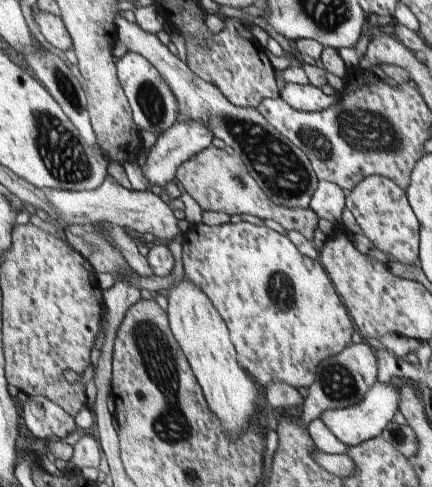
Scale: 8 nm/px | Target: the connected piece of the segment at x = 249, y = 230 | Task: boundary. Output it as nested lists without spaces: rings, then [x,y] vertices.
[[[244,221],[208,226],[191,225],[184,234],[183,267],[185,276],[199,286],[214,303],[230,328],[239,362],[262,388],[272,383],[286,383],[294,388],[308,388],[316,380],[316,367],[325,358],[340,354],[352,344],[356,326],[336,292],[319,259],[304,256],[290,239],[269,227]]]

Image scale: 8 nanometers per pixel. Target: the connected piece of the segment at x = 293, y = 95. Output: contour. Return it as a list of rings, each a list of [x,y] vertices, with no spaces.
[[[286,83],[280,94],[280,98],[284,99],[292,108],[306,112],[326,110],[337,103],[342,96],[339,91],[332,95],[326,95],[321,88],[310,83],[307,85]]]

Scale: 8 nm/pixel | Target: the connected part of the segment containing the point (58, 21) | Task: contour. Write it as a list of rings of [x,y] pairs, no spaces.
[[[36,4],[32,7],[32,16],[42,36],[52,46],[64,51],[73,48],[74,40],[71,38],[71,33],[61,17],[44,12],[42,9],[36,7]]]

